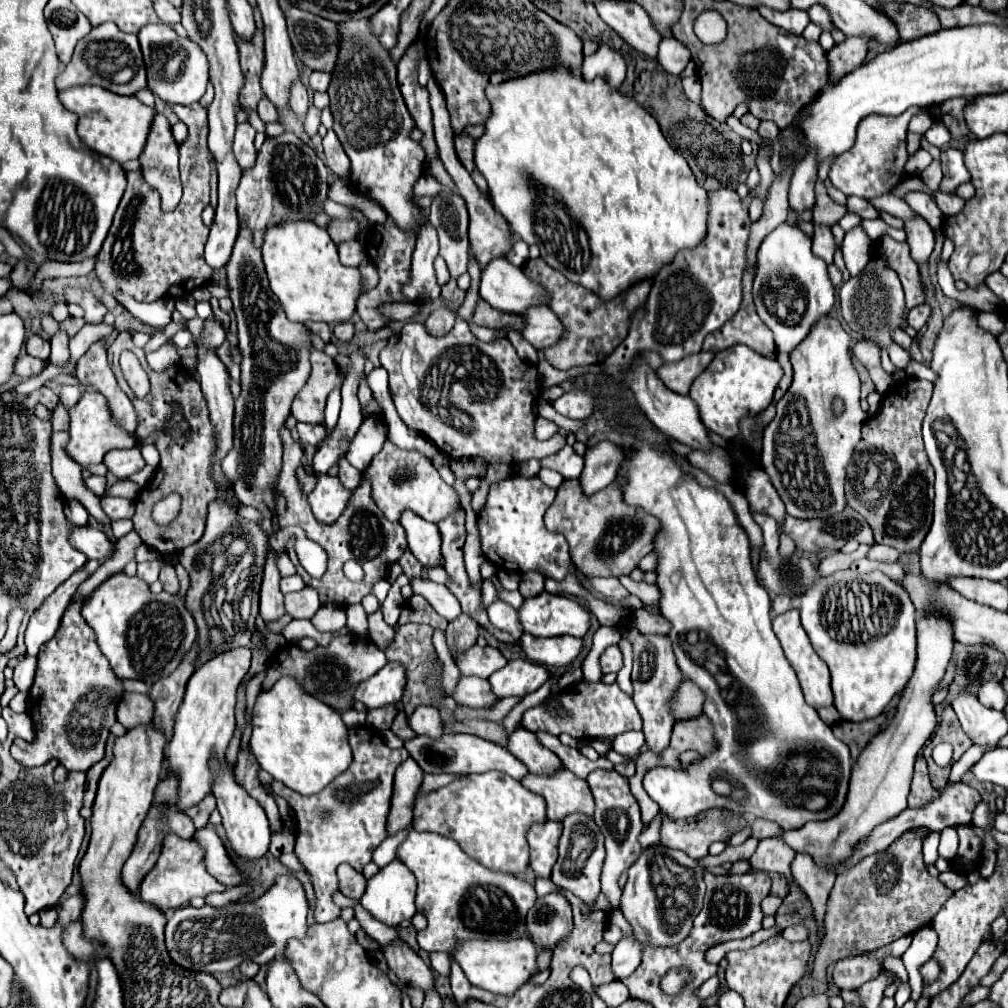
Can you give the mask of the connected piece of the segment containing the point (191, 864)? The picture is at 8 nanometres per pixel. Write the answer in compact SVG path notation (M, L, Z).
M177 834L165 836L165 842L161 844L161 852L159 852L155 866L139 884L139 896L145 902L155 904L161 912L167 914L179 906L187 906L189 900L195 896L207 896L211 892L225 892L227 886L221 884L217 878L213 878L205 870L203 858L205 858L205 852L197 840L193 838L183 840Z

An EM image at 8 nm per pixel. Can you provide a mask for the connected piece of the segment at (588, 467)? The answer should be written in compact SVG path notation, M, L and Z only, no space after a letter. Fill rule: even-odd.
M601 440L587 448L585 468L581 474L581 486L585 494L595 494L611 484L623 460L623 448L611 440Z

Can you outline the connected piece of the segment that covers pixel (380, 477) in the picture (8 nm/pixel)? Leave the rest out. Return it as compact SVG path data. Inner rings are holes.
M385 442L381 452L373 456L373 462L365 470L365 476L373 480L373 492L371 492L373 502L391 522L399 522L401 514L405 510L411 510L423 520L437 524L455 514L457 508L461 506L457 492L441 480L435 466L427 458L423 458L419 452L401 450L391 442Z

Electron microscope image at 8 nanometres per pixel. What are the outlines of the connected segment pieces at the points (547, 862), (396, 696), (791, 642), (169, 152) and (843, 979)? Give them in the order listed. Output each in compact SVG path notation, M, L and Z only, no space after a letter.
M547 820L545 824L535 824L527 832L527 842L531 846L531 870L539 878L549 878L551 868L557 862L557 842L563 826Z
M387 662L387 666L381 668L375 676L363 680L357 686L355 700L363 702L369 710L383 708L401 700L405 684L405 666L399 662Z
M789 610L785 614L779 614L773 618L773 632L781 642L781 648L787 656L787 660L791 662L793 670L797 672L799 684L803 688L805 694L805 702L813 708L821 708L821 706L833 706L833 692L831 692L831 678L829 678L829 668L827 664L815 654L815 650L811 648L811 642L801 626L799 620L799 612L797 610Z
M163 114L155 116L145 152L139 156L141 174L161 194L161 204L167 212L177 208L181 200L181 180L177 164L179 144L173 138L171 124Z
M851 954L841 958L833 968L833 980L839 990L859 990L865 982L875 980L883 966L867 954Z

